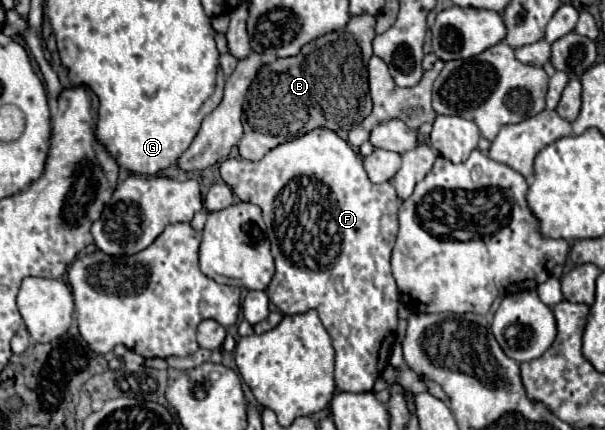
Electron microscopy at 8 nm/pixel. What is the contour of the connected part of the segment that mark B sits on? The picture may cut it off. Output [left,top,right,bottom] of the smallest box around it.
[238,16,374,162]

